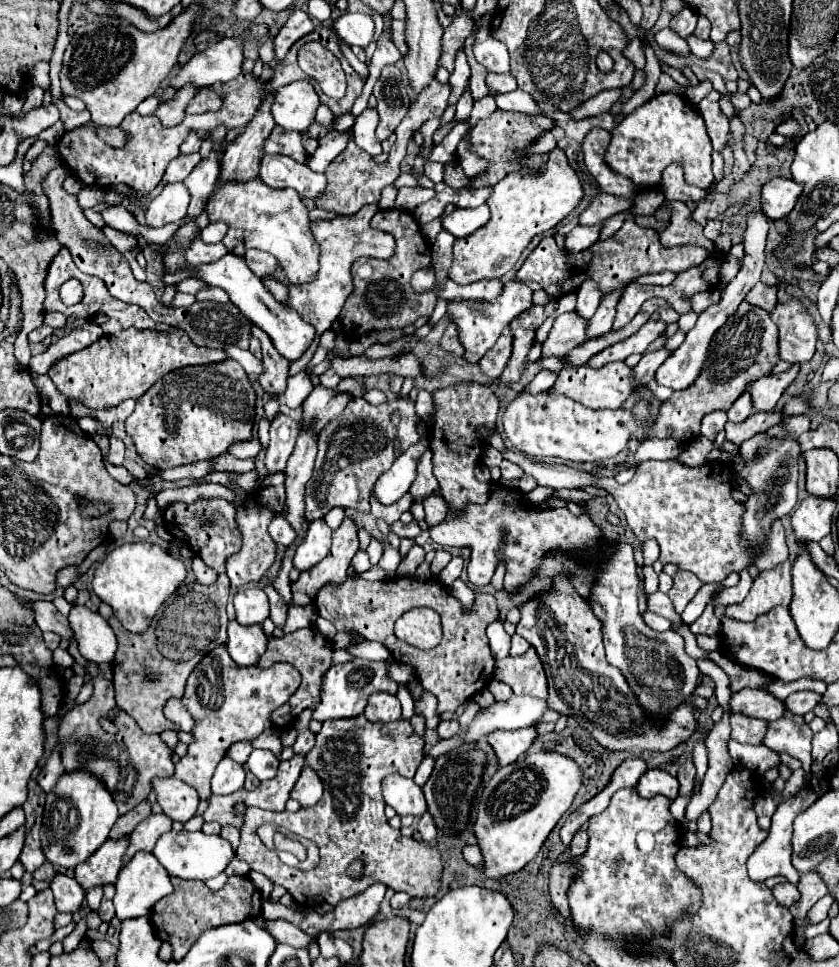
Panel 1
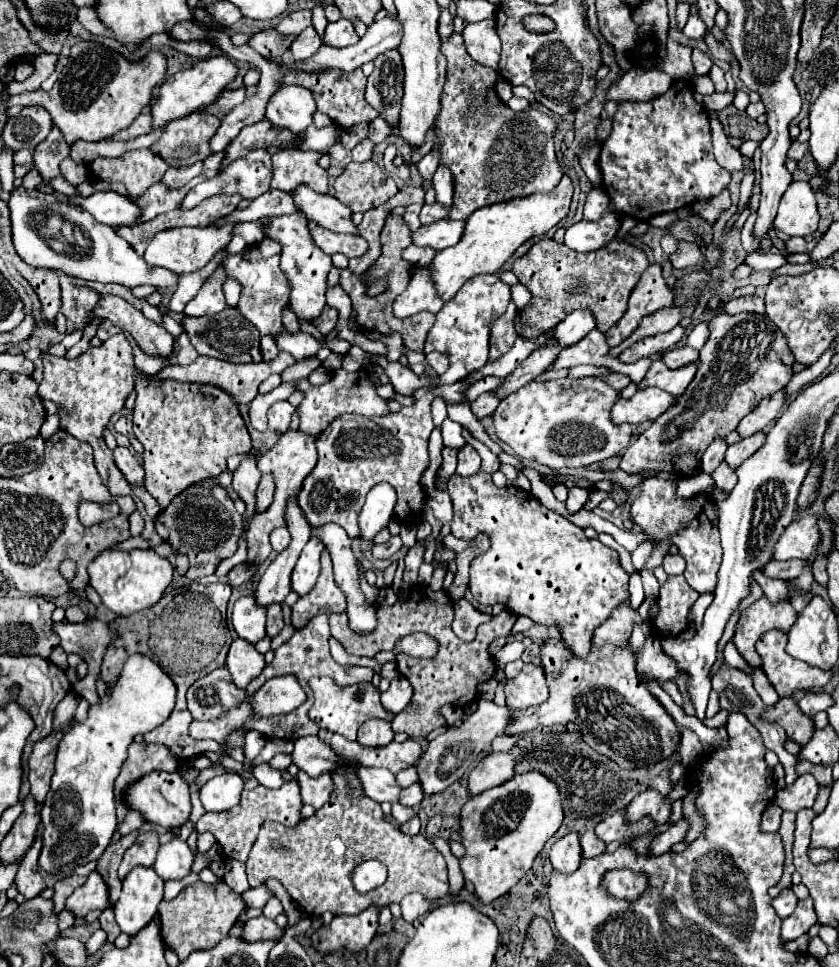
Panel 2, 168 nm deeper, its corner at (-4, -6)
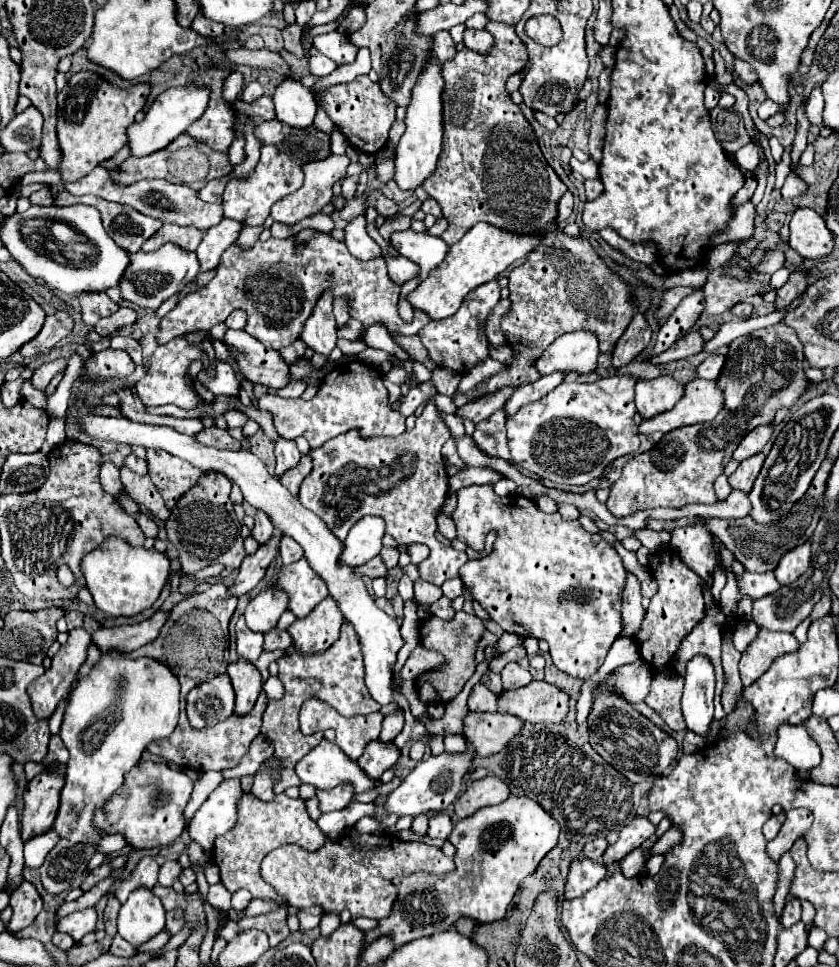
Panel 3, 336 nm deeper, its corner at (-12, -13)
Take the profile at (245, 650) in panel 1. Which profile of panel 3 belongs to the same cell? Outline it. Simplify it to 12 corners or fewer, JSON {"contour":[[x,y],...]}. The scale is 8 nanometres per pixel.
{"contour":[[246,660],[228,664],[236,692],[234,714],[244,716],[256,704],[262,676]]}

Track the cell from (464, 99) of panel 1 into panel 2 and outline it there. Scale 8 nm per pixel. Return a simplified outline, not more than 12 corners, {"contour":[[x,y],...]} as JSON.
{"contour":[[440,165],[432,177],[436,201],[452,205],[454,175]]}

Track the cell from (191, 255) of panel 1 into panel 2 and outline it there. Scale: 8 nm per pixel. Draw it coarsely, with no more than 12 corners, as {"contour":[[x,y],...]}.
{"contour":[[226,227],[160,231],[148,265],[190,273],[230,243]]}

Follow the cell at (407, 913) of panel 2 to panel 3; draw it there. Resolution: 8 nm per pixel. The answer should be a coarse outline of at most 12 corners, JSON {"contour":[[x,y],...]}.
{"contour":[[510,796],[456,822],[454,872],[394,878],[364,944],[502,920],[558,822]]}

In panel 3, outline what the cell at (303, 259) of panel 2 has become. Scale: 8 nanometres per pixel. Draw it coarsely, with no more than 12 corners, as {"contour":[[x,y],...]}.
{"contour":[[324,292],[302,332],[326,358],[336,348],[334,296]]}

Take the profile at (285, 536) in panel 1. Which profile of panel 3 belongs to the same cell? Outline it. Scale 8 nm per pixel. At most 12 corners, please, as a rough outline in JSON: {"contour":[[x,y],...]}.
{"contour":[[290,536],[280,540],[280,558],[284,564],[298,562],[304,550]]}

